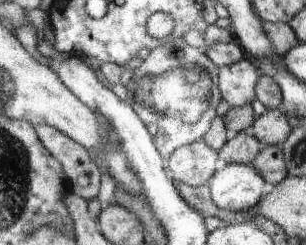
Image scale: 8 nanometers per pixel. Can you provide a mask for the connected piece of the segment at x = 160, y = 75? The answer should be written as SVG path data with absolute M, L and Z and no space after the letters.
M183 38L168 40L164 45L149 50L140 67L133 71L132 80L125 86L127 95L124 102L130 104L138 114L165 161L178 148L202 139L210 129L210 124L216 116L216 107L222 101L217 84L218 75L218 67L206 57L204 50L190 46Z

